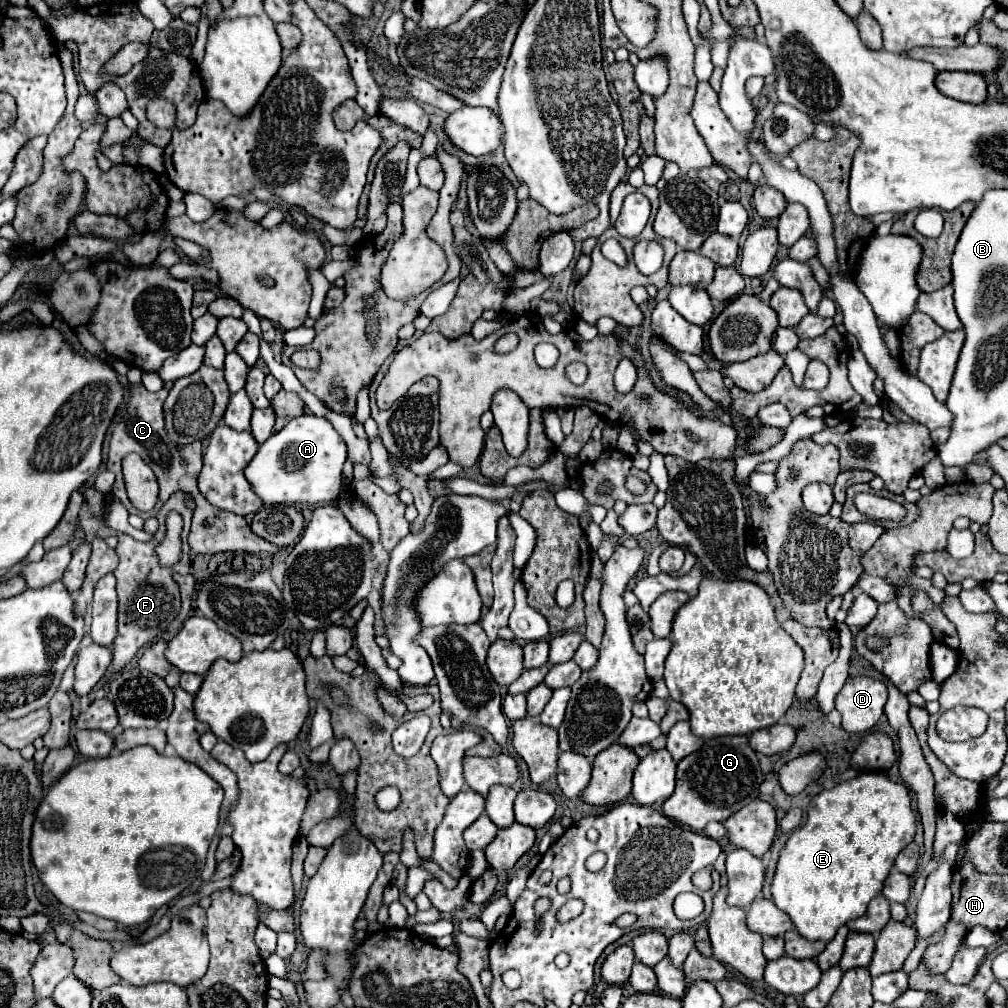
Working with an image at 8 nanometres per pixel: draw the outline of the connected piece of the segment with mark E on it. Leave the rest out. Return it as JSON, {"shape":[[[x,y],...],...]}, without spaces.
{"shape":[[[861,772],[857,778],[819,792],[807,810],[807,820],[799,826],[781,850],[775,878],[771,882],[773,902],[789,914],[799,934],[807,940],[829,942],[839,926],[865,914],[867,904],[881,894],[883,882],[895,864],[897,854],[913,842],[915,814],[911,810],[909,788],[889,780],[881,772]]]}

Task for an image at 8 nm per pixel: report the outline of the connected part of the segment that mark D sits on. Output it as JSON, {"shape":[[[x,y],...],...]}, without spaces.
{"shape":[[[857,676],[849,678],[841,688],[835,698],[835,708],[843,714],[843,728],[851,734],[859,734],[875,726],[885,702],[887,686],[881,680]]]}

